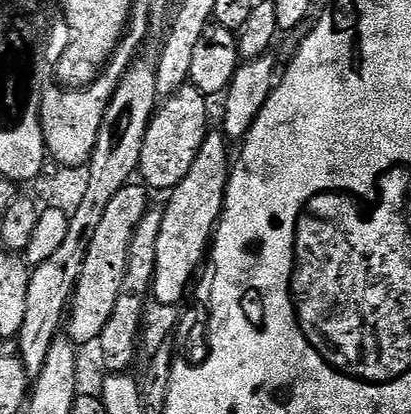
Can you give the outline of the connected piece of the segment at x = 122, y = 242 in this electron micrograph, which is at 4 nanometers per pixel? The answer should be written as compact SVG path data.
M130 183L119 189L115 197L108 202L106 212L95 229L95 235L88 246L79 281L70 300L65 331L76 346L101 338L104 325L115 309L122 289L122 277L125 276L126 261L129 259L130 242L133 230L149 210L147 204L148 188L144 184Z

